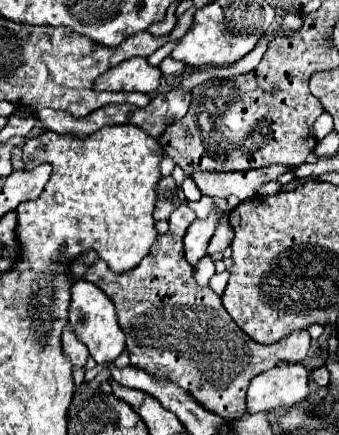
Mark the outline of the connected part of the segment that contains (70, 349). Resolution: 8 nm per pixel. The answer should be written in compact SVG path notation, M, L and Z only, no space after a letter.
M69 326L65 328L63 332L63 354L71 360L73 368L83 368L87 358L89 358L89 352L85 348L85 344L81 344L71 332L69 332Z

